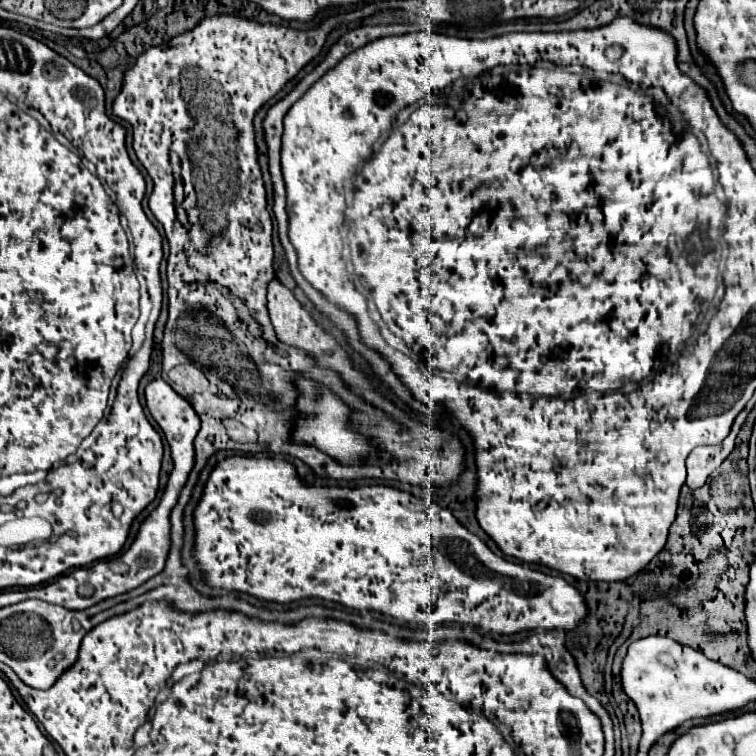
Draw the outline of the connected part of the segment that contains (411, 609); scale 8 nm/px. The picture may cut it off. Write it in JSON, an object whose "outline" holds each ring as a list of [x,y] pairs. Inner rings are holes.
{"outline":[[[226,458],[218,462],[218,466],[212,470],[204,496],[200,504],[194,510],[194,524],[196,524],[195,553],[194,557],[199,568],[204,570],[206,580],[210,586],[224,588],[224,590],[238,590],[252,596],[258,596],[262,600],[272,600],[280,604],[288,604],[292,600],[300,598],[320,598],[320,600],[336,600],[342,602],[348,608],[358,610],[380,610],[384,614],[390,614],[397,622],[408,622],[409,625],[428,624],[430,628],[436,628],[444,622],[460,622],[460,624],[474,624],[476,628],[482,628],[490,634],[514,634],[520,630],[534,630],[534,628],[564,628],[572,630],[576,624],[586,616],[586,604],[580,592],[570,586],[560,576],[548,576],[538,570],[508,562],[500,556],[496,556],[476,534],[468,532],[448,510],[440,508],[434,502],[418,500],[410,496],[408,492],[400,492],[396,488],[388,486],[364,486],[364,488],[322,488],[322,486],[306,486],[292,464],[286,460],[276,458]]]}

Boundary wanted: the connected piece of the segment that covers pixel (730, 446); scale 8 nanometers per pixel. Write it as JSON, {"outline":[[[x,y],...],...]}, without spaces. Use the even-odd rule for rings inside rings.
{"outline":[[[730,430],[730,434],[716,446],[700,446],[694,448],[686,460],[688,466],[688,478],[686,484],[690,488],[700,488],[706,484],[708,476],[724,462],[724,458],[734,450],[736,434]]]}

